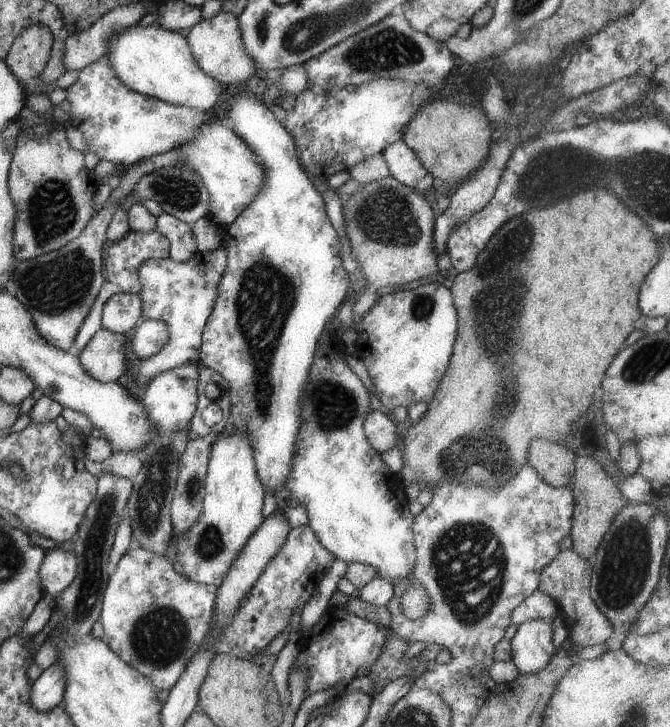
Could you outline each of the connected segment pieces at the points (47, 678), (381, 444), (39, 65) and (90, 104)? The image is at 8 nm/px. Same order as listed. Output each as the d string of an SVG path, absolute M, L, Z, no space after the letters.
M62 663L51 664L32 683L29 701L41 711L47 711L63 702L66 690L65 670Z
M370 409L363 422L363 427L368 442L380 454L399 445L396 435L397 424L384 412Z
M35 24L21 32L5 58L8 68L24 83L38 77L44 70L53 47L51 30Z
M108 55L83 68L78 80L66 90L66 99L72 108L71 123L83 132L88 144L86 149L122 170L152 158L154 154L178 149L213 115L212 111L171 105L129 89L118 78Z

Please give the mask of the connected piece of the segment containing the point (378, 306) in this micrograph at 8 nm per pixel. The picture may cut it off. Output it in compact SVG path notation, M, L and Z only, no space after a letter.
M440 282L418 286L399 292L382 291L380 298L358 321L354 322L358 333L355 355L364 362L372 383L370 390L378 400L394 410L416 403L428 404L435 395L448 368L458 332L458 315L451 289Z

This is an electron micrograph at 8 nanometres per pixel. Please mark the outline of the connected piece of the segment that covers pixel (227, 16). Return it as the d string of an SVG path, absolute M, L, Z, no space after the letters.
M220 11L210 19L202 19L185 32L191 51L200 68L224 86L240 84L254 77L258 63L246 50L243 43L238 17L226 11Z

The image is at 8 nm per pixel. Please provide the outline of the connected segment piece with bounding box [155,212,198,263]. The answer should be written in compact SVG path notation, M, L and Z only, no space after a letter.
M163 212L156 217L155 230L169 240L169 258L173 261L181 263L197 253L197 242L187 222Z

